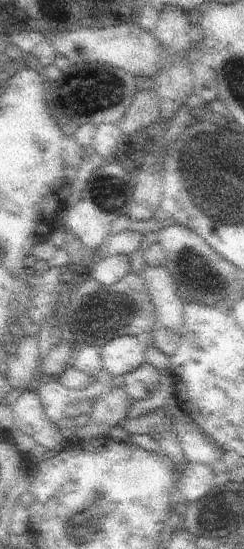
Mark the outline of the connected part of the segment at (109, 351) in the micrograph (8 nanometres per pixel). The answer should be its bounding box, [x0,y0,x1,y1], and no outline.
[101,335,147,377]

